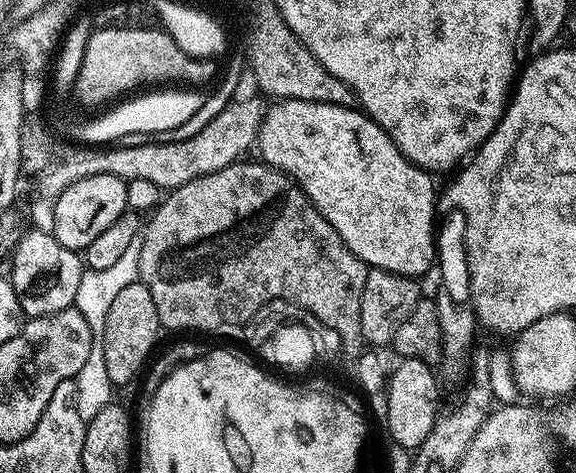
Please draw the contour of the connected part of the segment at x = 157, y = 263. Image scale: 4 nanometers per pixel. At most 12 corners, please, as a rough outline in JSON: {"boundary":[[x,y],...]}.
{"boundary":[[241,160],[139,239],[165,331],[297,299],[361,341],[369,267],[288,174]]}

